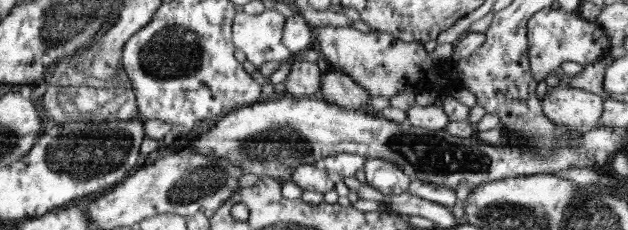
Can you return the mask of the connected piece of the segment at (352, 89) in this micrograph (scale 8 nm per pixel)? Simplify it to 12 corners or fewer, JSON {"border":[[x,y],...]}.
{"border":[[329,64],[321,75],[322,99],[363,114],[369,91],[341,67]]}

